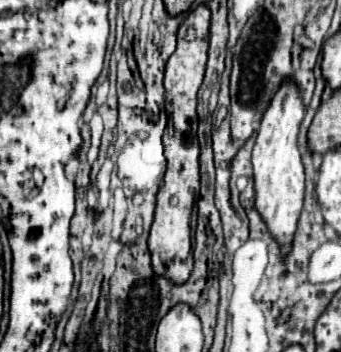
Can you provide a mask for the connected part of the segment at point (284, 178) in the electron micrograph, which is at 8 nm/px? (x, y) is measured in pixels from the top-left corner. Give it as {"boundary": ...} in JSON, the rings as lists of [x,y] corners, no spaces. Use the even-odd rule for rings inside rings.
{"boundary":[[[285,81],[263,115],[261,129],[253,147],[255,209],[265,219],[265,225],[269,227],[269,233],[277,241],[283,257],[293,247],[293,235],[297,231],[297,221],[303,207],[305,173],[303,173],[301,155],[297,151],[297,133],[303,115],[305,109],[301,103],[299,87],[293,81]]]}

